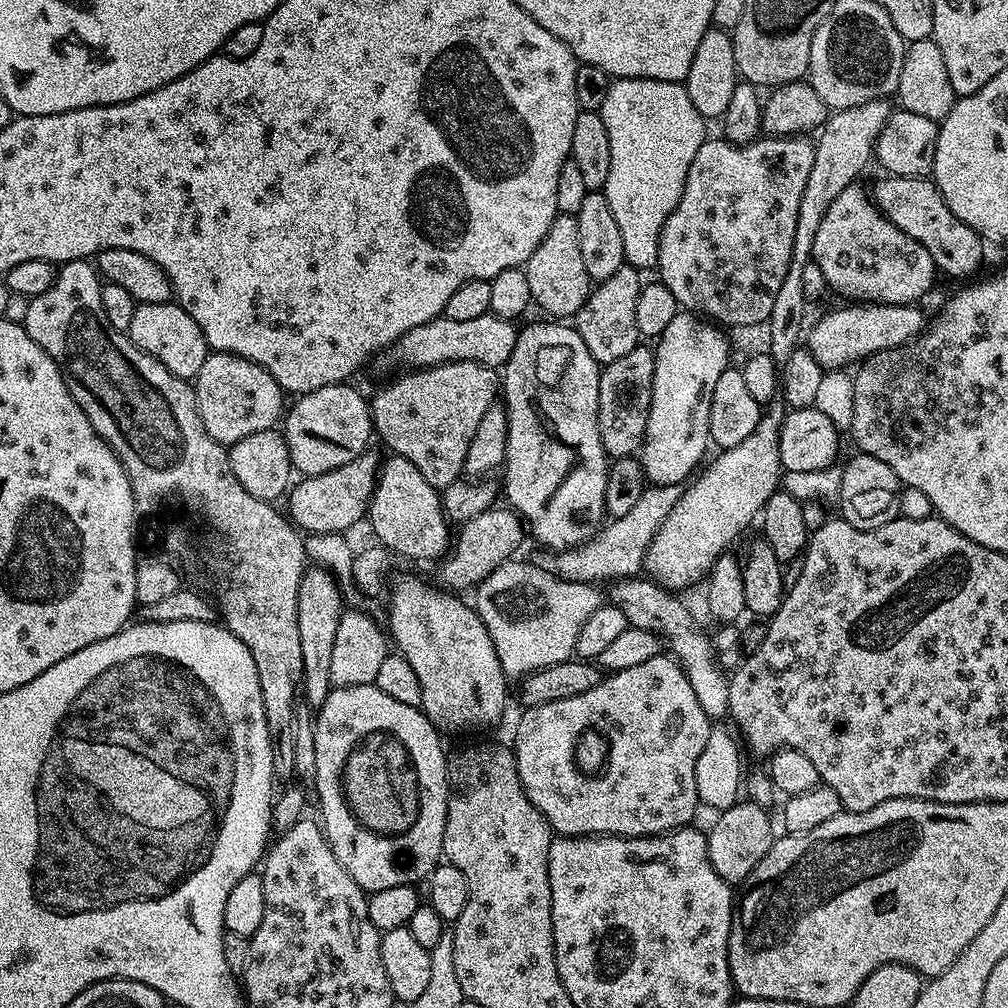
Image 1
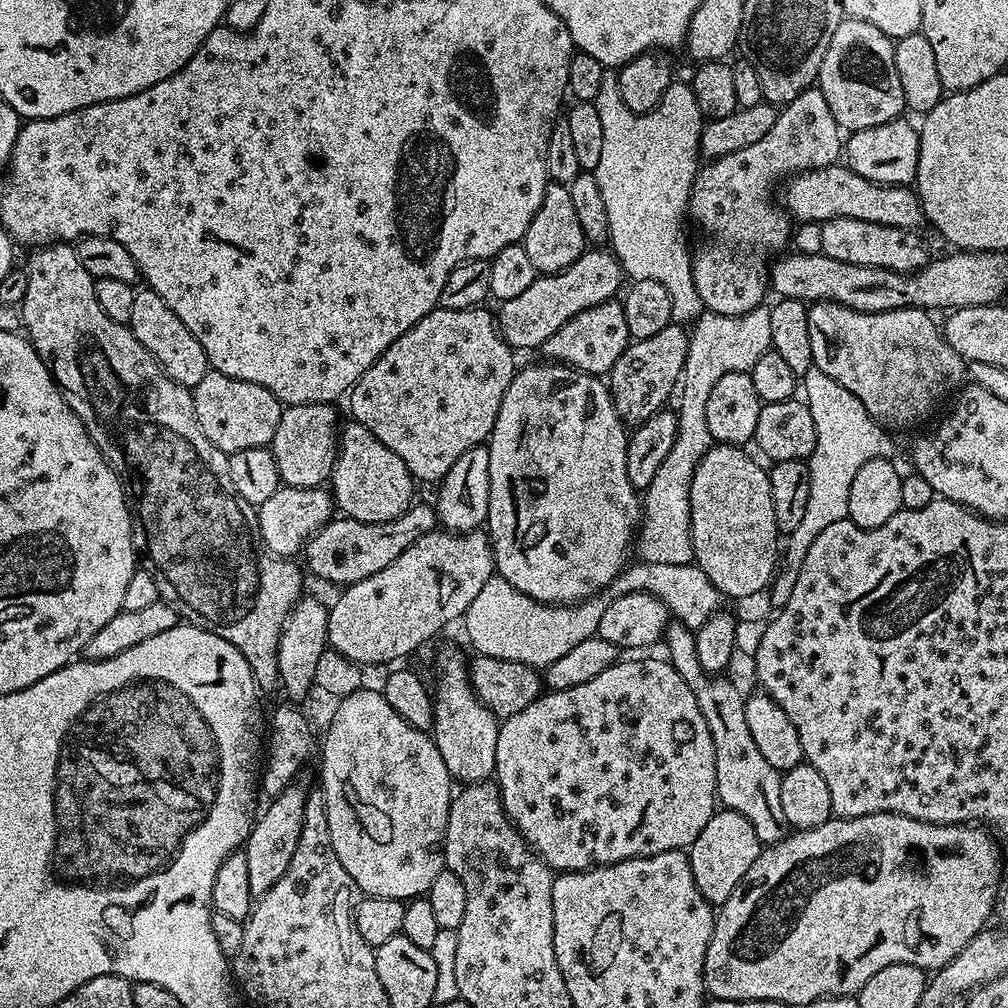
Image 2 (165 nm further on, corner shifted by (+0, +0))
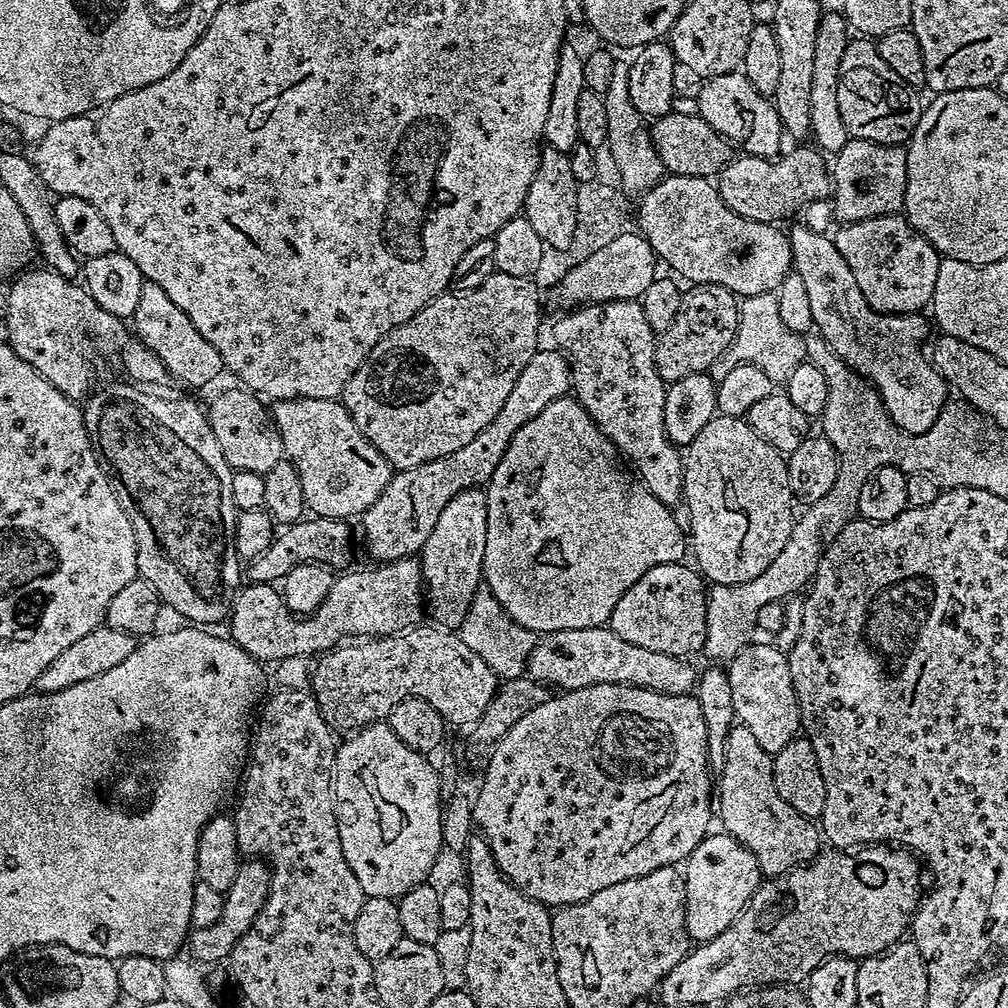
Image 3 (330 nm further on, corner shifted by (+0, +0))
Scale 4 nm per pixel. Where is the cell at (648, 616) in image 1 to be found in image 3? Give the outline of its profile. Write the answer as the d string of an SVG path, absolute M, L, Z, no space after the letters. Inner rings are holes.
M739 722L733 723L726 734L724 761L714 792L718 797L718 820L724 823L721 824L723 831L754 854L765 877L777 876L815 860L821 851L819 827L798 814L794 806L782 802L782 794L778 794L772 777L772 756L758 746L754 734Z

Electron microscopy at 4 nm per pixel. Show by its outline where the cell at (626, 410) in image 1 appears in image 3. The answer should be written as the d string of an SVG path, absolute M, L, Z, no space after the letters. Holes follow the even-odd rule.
M713 284L691 285L681 295L678 314L654 344L656 373L665 382L686 378L686 374L708 372L716 359L729 347L739 320L738 297Z

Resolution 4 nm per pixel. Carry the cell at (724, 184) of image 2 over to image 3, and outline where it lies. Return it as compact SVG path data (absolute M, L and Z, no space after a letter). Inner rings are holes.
M825 11L821 15L820 25L814 38L814 68L812 70L812 81L810 82L810 100L808 102L808 130L811 139L816 139L814 141L815 147L825 153L829 152L828 154L839 152L840 147L850 138L846 126L842 122L842 114L838 114L838 94L836 93L838 66L849 39L850 29L848 21L844 19L843 15L839 11Z

